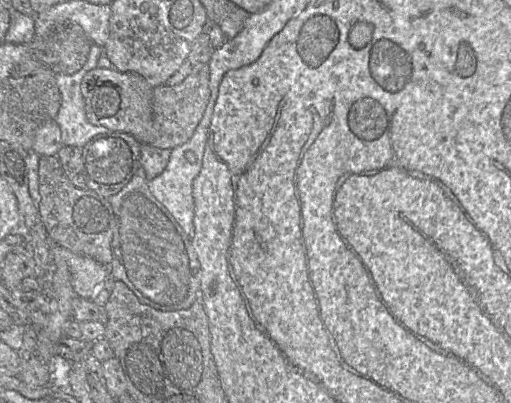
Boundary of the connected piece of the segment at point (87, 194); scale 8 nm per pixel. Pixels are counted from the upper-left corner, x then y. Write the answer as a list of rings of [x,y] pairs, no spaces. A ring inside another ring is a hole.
[[[56,155],[40,156],[39,194],[38,212],[52,244],[109,267],[112,261],[111,242],[116,227],[116,215],[107,198],[91,189],[75,187],[67,178]]]

